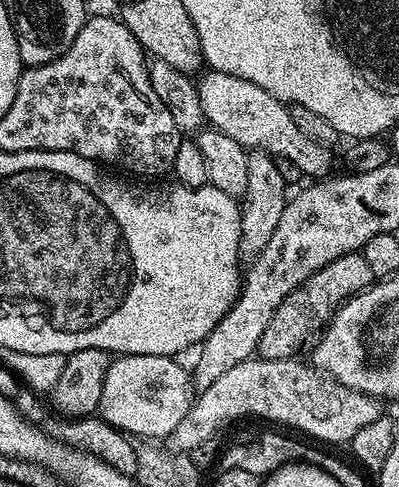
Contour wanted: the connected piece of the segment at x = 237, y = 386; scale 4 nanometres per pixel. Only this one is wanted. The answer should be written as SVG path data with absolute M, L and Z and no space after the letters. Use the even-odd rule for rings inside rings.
M257 355L248 361L239 363L239 367L231 367L231 371L226 371L221 378L215 379L211 387L200 390L196 394L193 406L179 423L179 427L175 427L175 431L169 433L167 445L172 452L192 454L194 452L192 449L207 444L216 435L217 429L231 424L236 417L247 416L248 413L254 413L257 417L266 417L269 421L278 421L277 425L281 427L290 425L293 429L302 429L303 432L310 433L311 436L318 437L321 441L349 443L352 442L355 431L367 427L367 423L382 416L381 405L382 402L378 398L368 397L366 393L340 385L332 377L326 377L324 373L314 369L312 364L305 362L304 365L301 359L276 361Z

